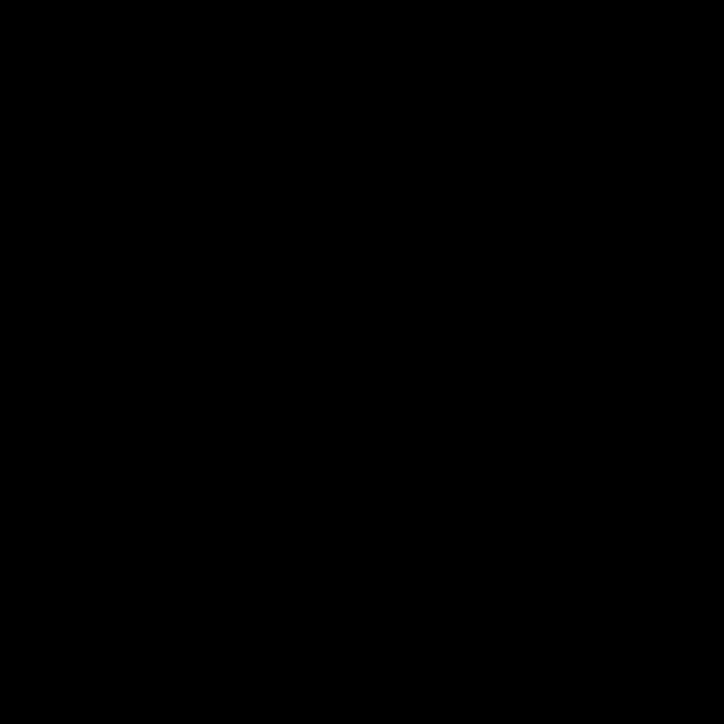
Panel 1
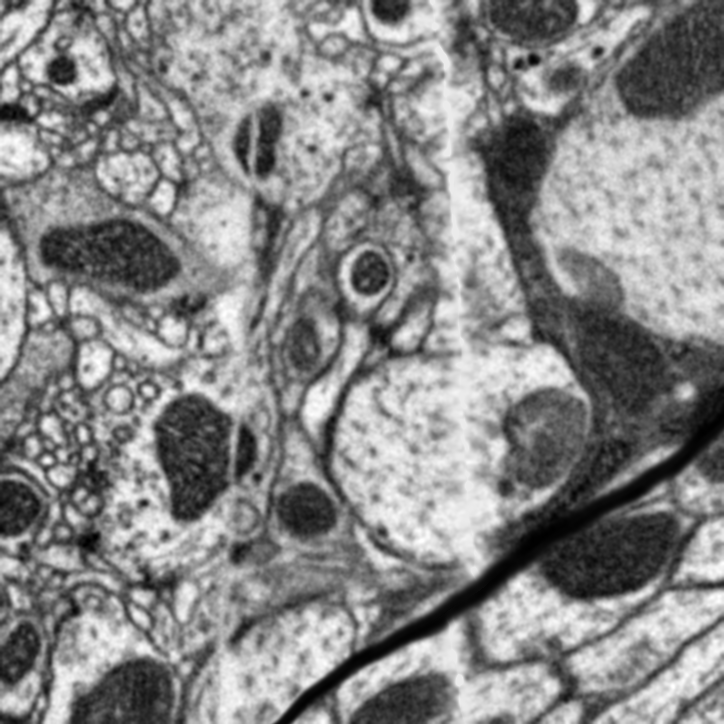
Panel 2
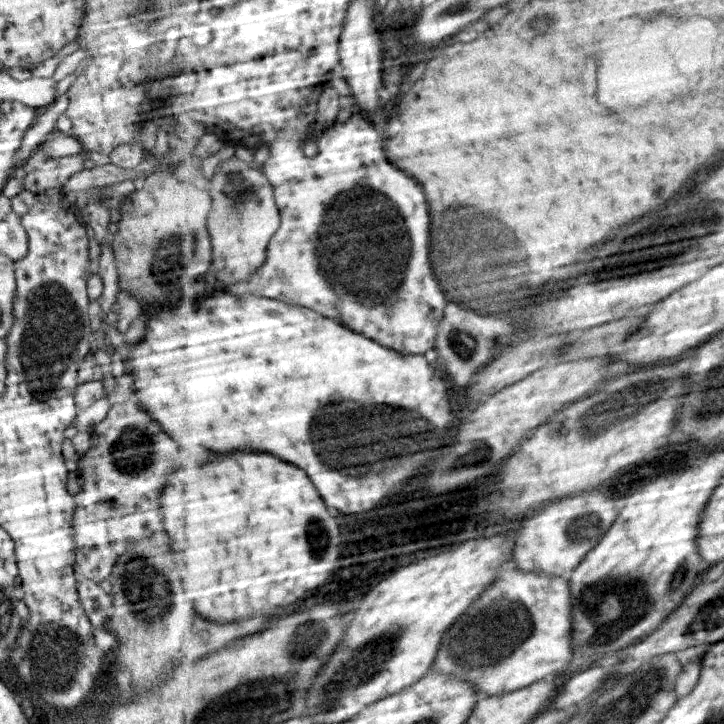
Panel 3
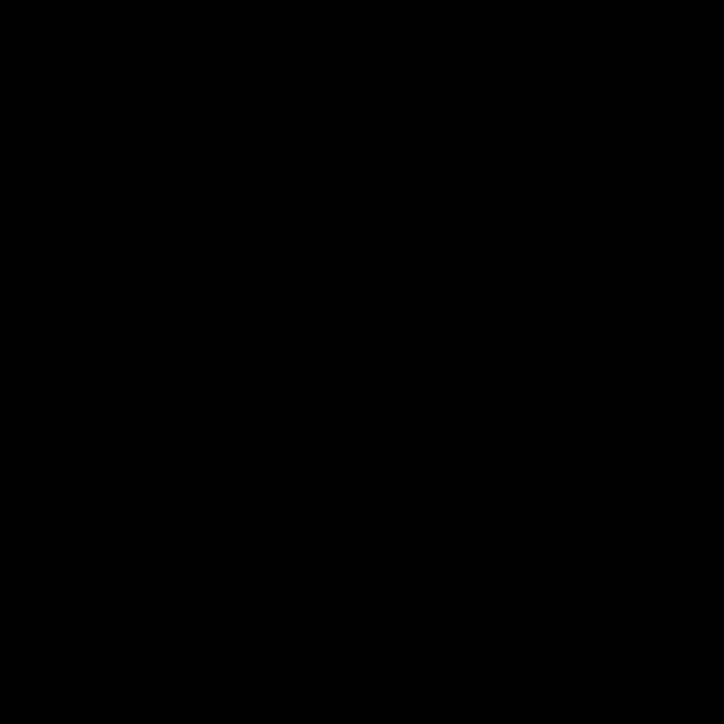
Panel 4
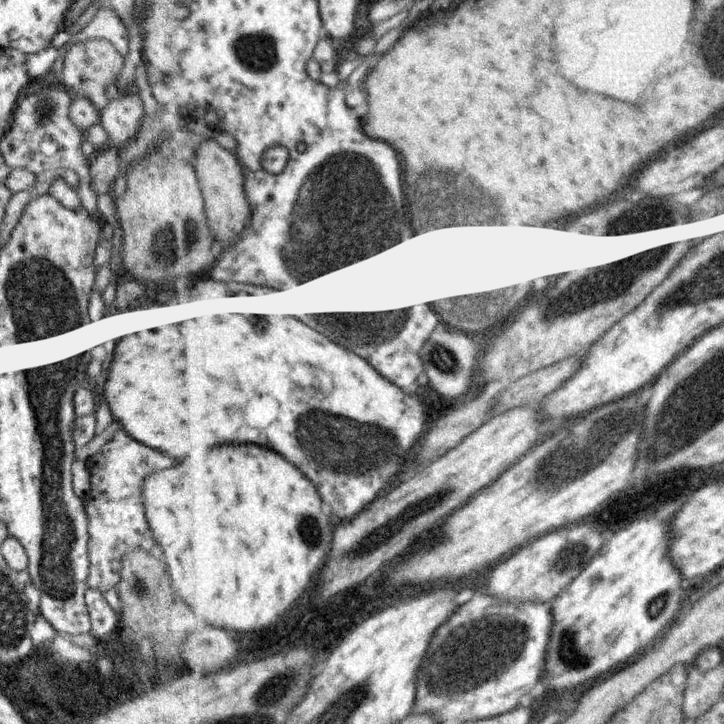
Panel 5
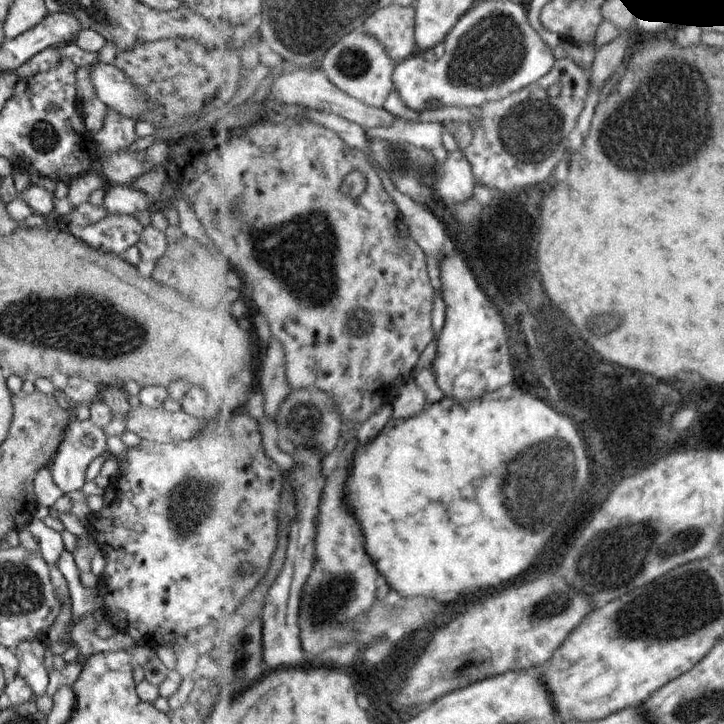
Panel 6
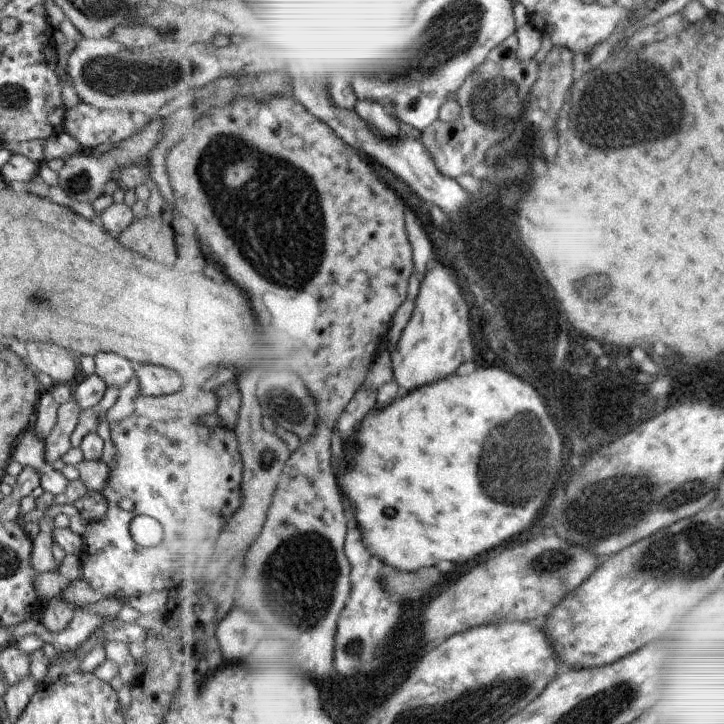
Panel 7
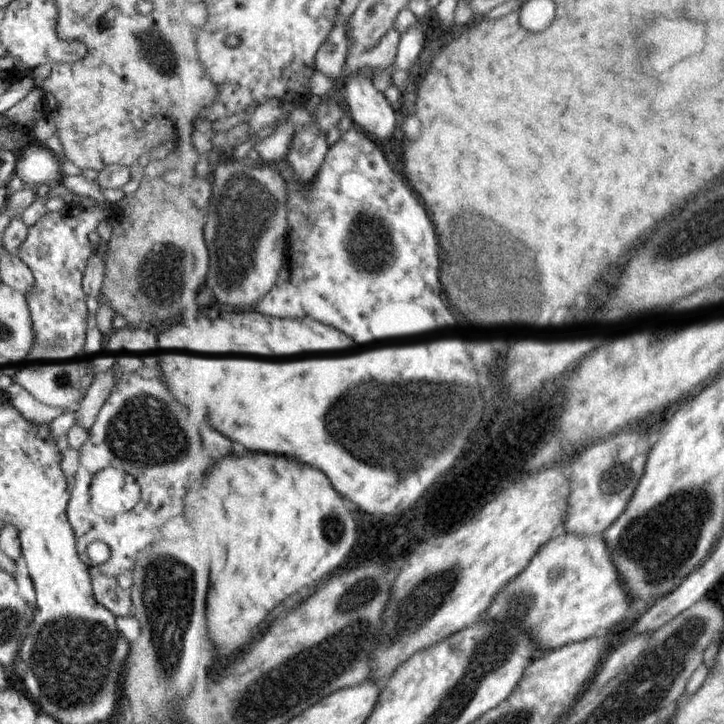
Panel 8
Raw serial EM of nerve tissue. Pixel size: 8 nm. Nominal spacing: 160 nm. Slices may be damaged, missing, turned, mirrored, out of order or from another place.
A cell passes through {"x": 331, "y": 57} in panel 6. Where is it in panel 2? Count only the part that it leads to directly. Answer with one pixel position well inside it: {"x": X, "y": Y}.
{"x": 399, "y": 9}

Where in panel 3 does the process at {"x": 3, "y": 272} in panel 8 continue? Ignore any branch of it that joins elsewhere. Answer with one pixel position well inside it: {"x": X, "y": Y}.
{"x": 6, "y": 235}

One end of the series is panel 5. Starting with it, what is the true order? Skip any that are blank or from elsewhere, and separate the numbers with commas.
5, 3, 8, 2, 6, 7

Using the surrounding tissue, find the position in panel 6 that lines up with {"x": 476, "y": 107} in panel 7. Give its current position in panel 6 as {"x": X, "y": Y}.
{"x": 511, "y": 139}

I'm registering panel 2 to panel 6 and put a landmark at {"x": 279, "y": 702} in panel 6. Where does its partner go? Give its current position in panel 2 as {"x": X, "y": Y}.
{"x": 275, "y": 656}

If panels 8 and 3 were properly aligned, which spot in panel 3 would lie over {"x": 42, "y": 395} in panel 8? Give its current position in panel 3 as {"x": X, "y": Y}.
{"x": 37, "y": 410}

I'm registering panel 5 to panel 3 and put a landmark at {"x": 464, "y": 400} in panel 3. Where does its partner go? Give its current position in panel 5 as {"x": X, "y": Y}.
{"x": 469, "y": 427}

